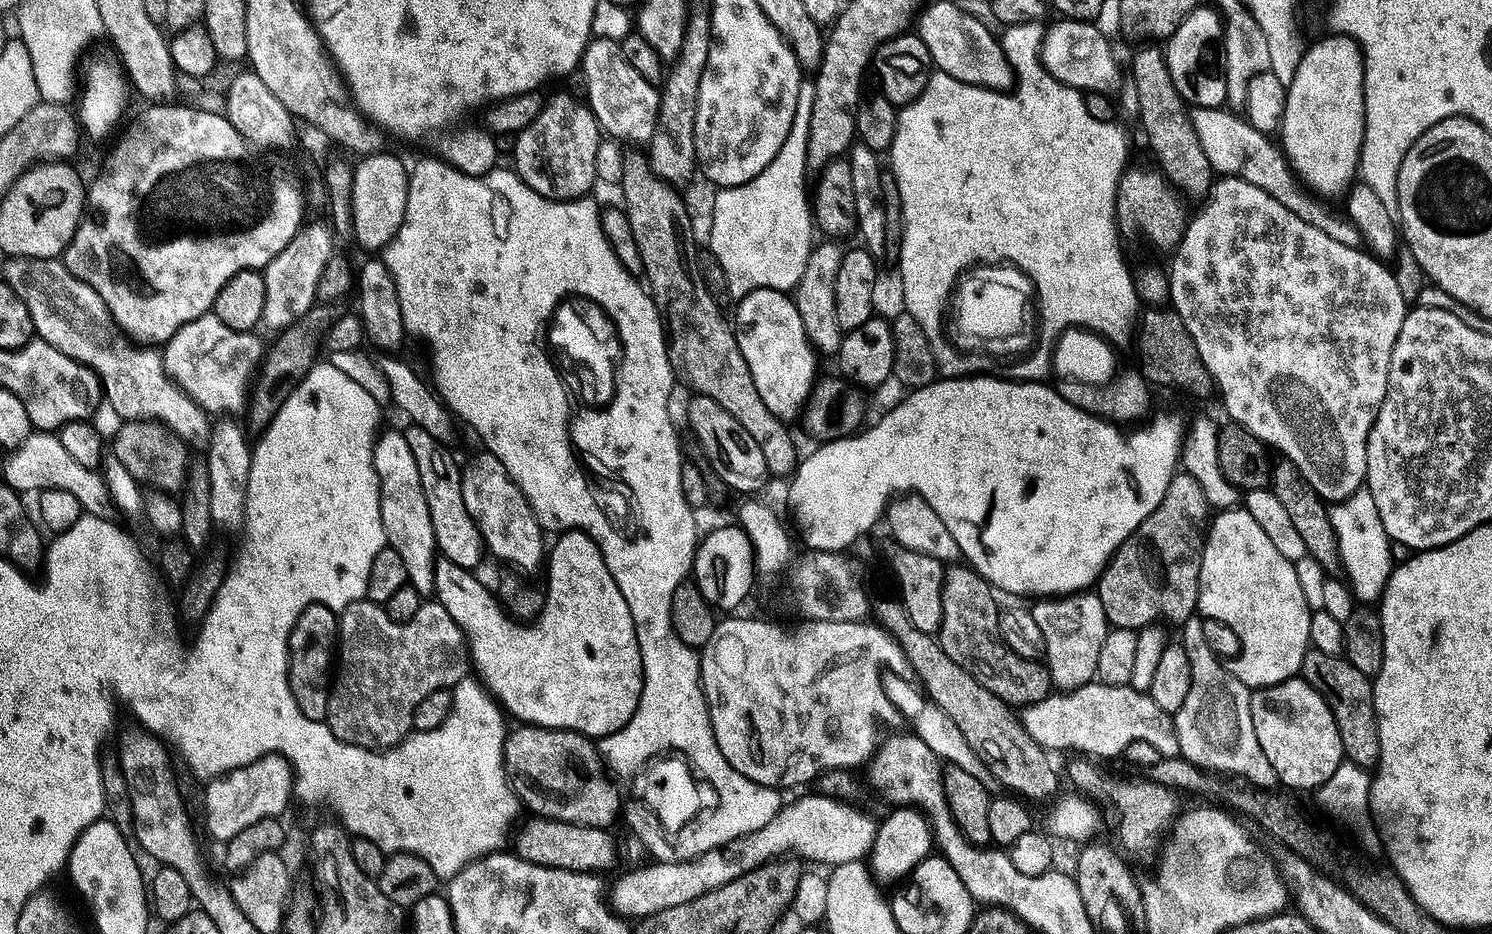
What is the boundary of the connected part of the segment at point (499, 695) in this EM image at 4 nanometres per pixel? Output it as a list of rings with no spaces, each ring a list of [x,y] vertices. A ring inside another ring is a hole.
[[[575,530],[563,533],[557,540],[560,541],[557,542],[556,549],[551,549],[550,563],[546,568],[547,600],[543,612],[535,622],[510,622],[508,612],[494,595],[493,589],[488,589],[472,570],[445,567],[442,582],[436,586],[435,599],[446,610],[450,610],[450,618],[458,622],[467,636],[475,675],[511,719],[513,716],[516,722],[524,726],[562,728],[565,732],[580,732],[589,738],[613,736],[628,725],[630,718],[634,718],[644,689],[644,667],[634,618],[596,541],[585,532]],[[479,644],[488,644],[488,660],[492,663],[492,672],[484,661],[483,650],[476,648]]]

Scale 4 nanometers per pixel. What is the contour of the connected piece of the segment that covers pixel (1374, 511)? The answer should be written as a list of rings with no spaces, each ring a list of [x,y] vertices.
[[[1367,490],[1357,492],[1351,499],[1335,505],[1329,516],[1339,542],[1341,565],[1349,576],[1347,579],[1353,595],[1359,603],[1377,603],[1388,588],[1396,561],[1394,562],[1392,554],[1393,541],[1382,525],[1381,514],[1372,493]]]

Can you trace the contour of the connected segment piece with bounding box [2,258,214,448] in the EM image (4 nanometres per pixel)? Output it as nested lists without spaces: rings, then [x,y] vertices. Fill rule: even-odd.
[[[18,260],[7,261],[4,268],[3,283],[8,284],[22,302],[26,302],[26,310],[30,310],[30,318],[34,318],[36,336],[54,346],[71,360],[92,369],[99,378],[106,402],[113,407],[125,421],[155,421],[168,428],[173,435],[183,440],[189,447],[207,447],[212,438],[213,421],[203,405],[197,404],[187,392],[168,377],[163,355],[155,349],[137,346],[124,333],[106,302],[86,282],[74,278],[70,270],[60,260]]]

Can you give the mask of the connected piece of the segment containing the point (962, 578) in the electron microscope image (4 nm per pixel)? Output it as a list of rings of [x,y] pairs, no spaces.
[[[949,567],[944,573],[942,626],[938,633],[942,650],[1005,704],[1022,710],[1042,702],[1054,692],[1047,667],[1039,660],[1023,660],[1006,644],[999,629],[1002,604],[996,601],[997,593],[971,567],[960,567]]]

